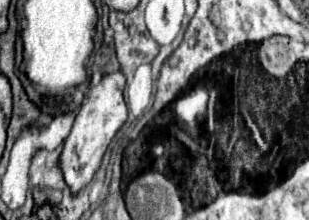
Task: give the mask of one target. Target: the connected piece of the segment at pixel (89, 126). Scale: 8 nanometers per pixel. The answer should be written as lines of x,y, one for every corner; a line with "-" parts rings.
120,71
104,75
102,81
90,89
86,101
82,103
82,107
74,119
72,131
66,137
62,153
60,153
60,169
62,169
66,185
70,187
70,191
74,195
94,179
94,173
98,171
110,141
114,139
118,129
126,123
128,109
126,109
124,97
122,97
124,85
126,85
126,77

